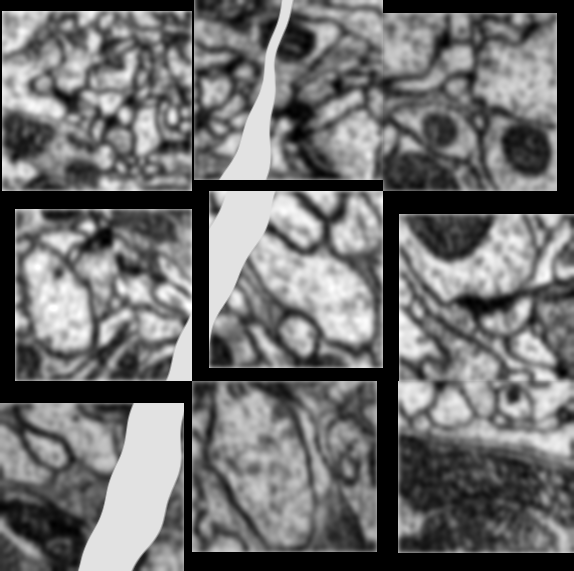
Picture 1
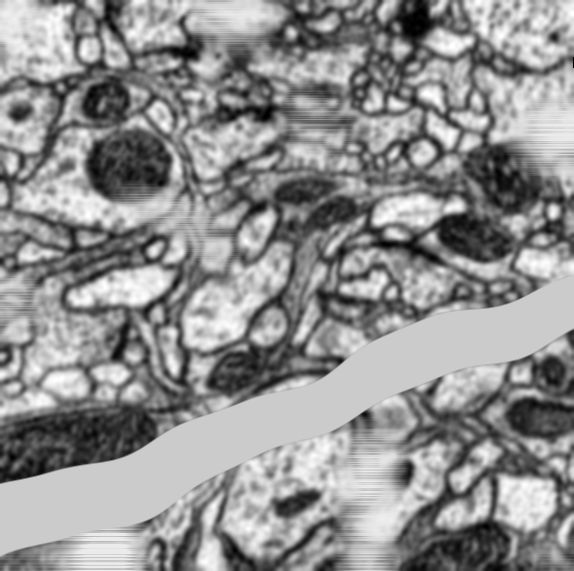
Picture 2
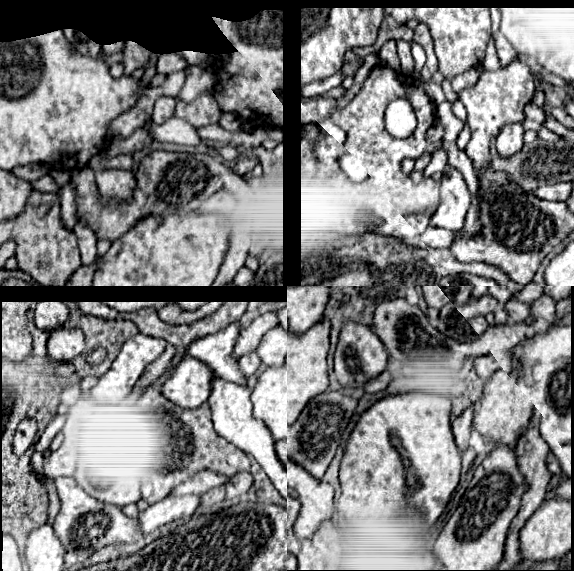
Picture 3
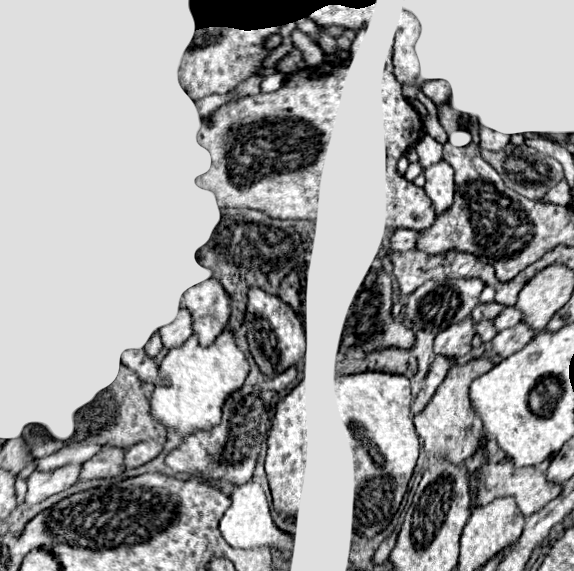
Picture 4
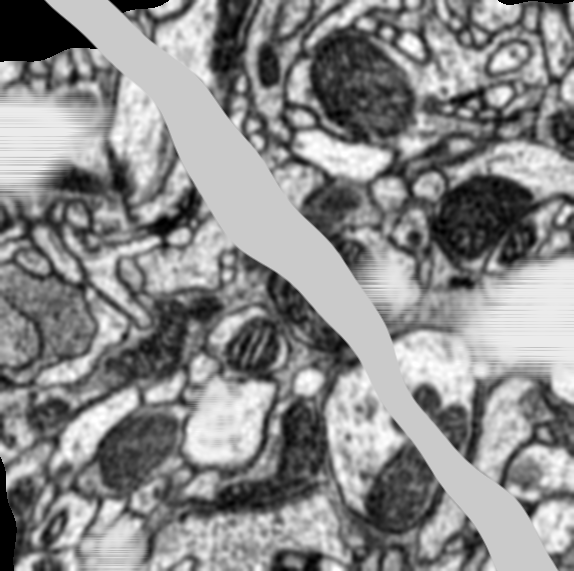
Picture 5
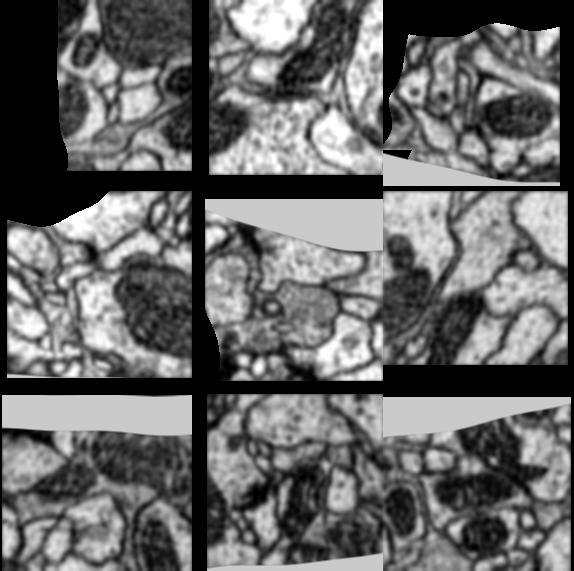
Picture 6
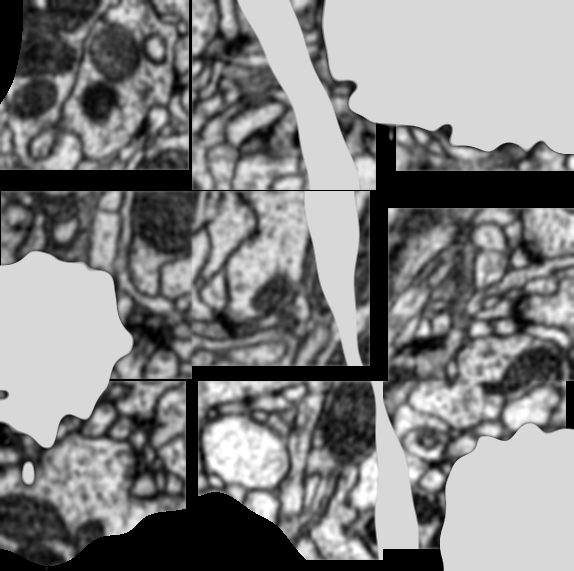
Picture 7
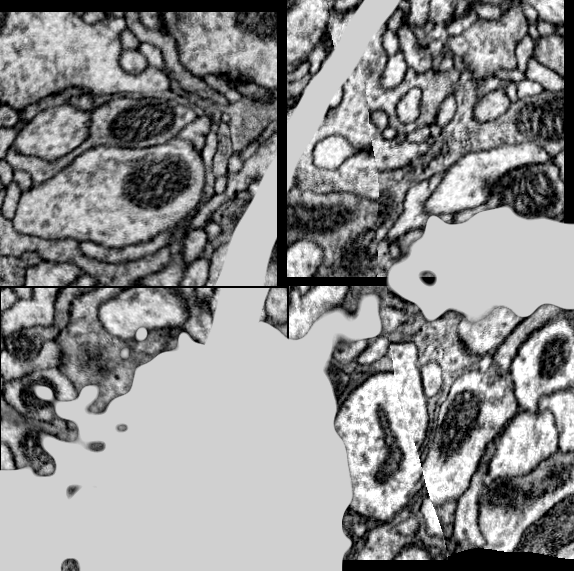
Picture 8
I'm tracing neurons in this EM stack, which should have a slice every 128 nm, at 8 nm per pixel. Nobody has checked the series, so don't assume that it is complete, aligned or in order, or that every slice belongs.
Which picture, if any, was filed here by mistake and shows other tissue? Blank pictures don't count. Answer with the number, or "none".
7

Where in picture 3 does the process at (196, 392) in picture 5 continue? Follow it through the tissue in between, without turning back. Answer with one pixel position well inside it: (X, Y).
(250, 363)

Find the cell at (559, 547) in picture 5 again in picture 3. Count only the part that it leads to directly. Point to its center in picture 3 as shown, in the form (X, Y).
(557, 527)

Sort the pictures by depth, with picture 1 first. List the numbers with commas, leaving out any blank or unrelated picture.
1, 2, 8, 3, 4, 6, 5

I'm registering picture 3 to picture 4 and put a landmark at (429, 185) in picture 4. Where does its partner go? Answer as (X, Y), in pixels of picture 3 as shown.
(443, 177)

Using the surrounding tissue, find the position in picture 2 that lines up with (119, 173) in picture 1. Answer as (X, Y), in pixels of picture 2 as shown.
(391, 172)

